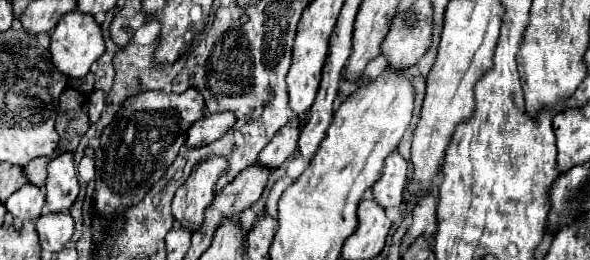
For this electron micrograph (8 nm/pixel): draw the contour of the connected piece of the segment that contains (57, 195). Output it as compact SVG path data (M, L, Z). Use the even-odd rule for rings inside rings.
M65 152L47 166L47 208L49 212L67 212L79 194L73 154Z

